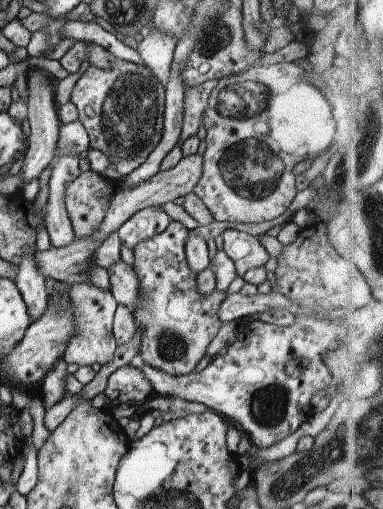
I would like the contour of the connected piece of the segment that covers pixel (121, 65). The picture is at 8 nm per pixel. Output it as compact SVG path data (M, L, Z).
M116 59L112 70L100 70L89 66L78 82L74 84L70 102L78 109L79 119L89 136L89 146L104 152L110 158L110 164L123 177L132 174L138 166L146 162L146 158L160 140L164 132L165 89L151 69L146 66Z

